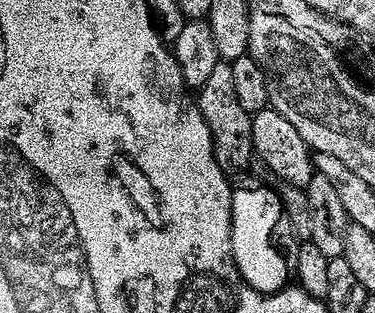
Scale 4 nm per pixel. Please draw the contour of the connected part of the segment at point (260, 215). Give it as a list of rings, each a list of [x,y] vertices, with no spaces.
[[[238,188],[230,196],[230,228],[234,263],[249,287],[262,294],[274,294],[287,286],[290,265],[276,249],[272,237],[283,220],[282,203],[273,191],[254,193]]]

